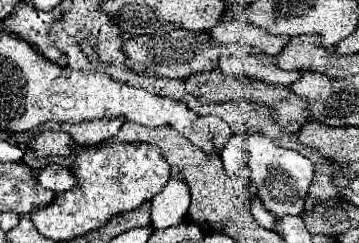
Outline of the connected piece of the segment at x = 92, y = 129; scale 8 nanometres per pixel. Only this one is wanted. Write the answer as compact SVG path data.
M104 117L104 119L94 119L94 121L82 121L76 125L50 121L41 125L39 131L62 129L62 131L68 131L78 145L92 147L92 145L112 139L112 135L116 135L124 123L126 123L124 117L112 117L112 119Z

